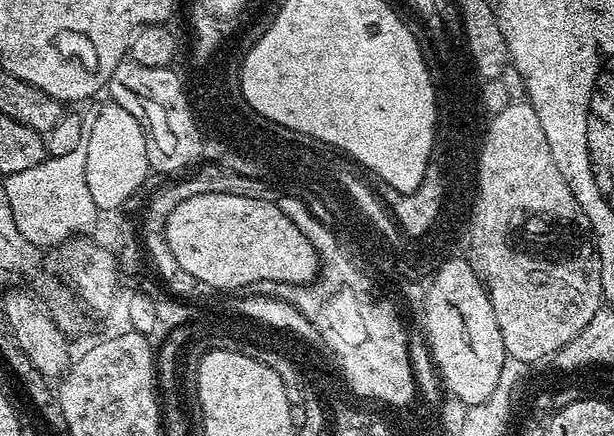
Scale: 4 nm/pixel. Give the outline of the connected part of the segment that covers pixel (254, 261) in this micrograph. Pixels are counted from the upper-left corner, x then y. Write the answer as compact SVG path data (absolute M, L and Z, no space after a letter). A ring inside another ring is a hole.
M194 195L190 199L182 199L174 211L170 211L170 219L166 219L164 237L169 244L170 251L174 253L178 267L182 271L188 272L194 279L200 281L201 286L209 285L212 289L224 289L220 291L244 291L247 290L250 283L255 280L280 280L291 285L306 285L309 281L316 280L320 272L320 255L310 243L309 234L303 232L291 221L289 214L281 209L275 200L263 201L263 196L255 195L253 197L243 197L242 195Z

